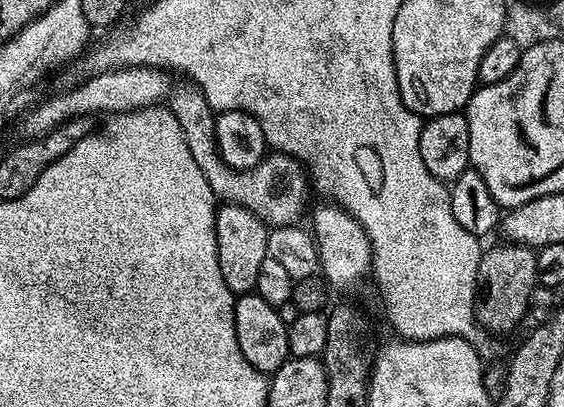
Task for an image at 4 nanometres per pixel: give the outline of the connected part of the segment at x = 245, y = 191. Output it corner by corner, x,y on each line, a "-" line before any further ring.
184,82
173,89
168,107
176,114
176,122
180,122
180,130
184,130
184,142
188,142
188,150
192,150
192,158
196,158
196,166
204,170
204,178
208,178
208,186
212,186
215,197
227,204
239,204
241,208
250,208
268,226
279,228
301,221
302,211
310,200
311,181
303,161
287,156
284,152
271,151
262,157
254,168
237,172
229,168
222,155
218,153
218,139
214,133
216,113
208,106
204,94
193,82

